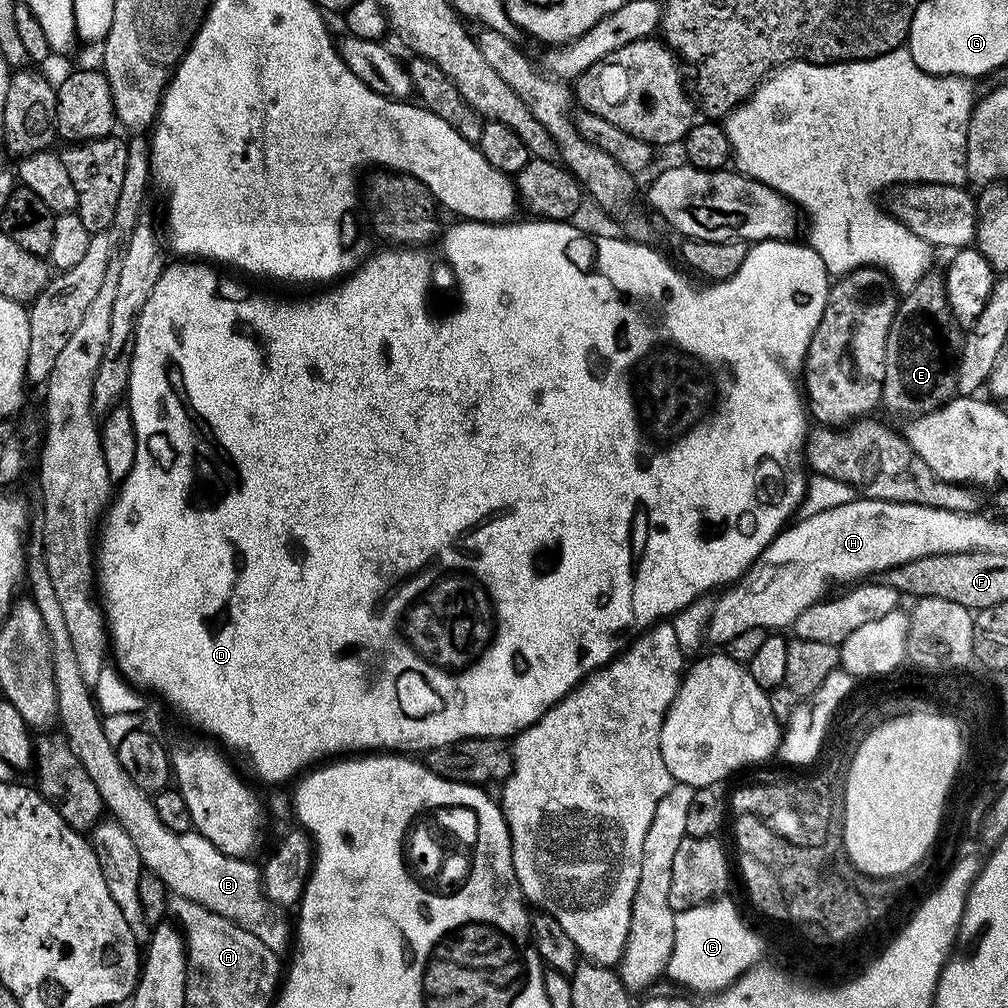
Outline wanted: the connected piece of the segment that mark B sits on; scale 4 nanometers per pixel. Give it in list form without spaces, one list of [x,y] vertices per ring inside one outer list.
[[[39,542],[29,543],[26,548],[26,584],[32,587],[30,599],[38,606],[38,614],[42,614],[42,622],[46,622],[46,630],[52,643],[59,727],[64,727],[64,738],[82,762],[86,774],[90,774],[94,786],[98,786],[98,794],[104,799],[107,811],[120,821],[126,834],[134,838],[134,846],[138,846],[140,861],[145,869],[149,873],[152,871],[173,892],[173,897],[206,906],[206,910],[222,914],[222,918],[254,934],[254,938],[258,938],[258,942],[262,942],[262,946],[266,946],[271,952],[287,953],[294,932],[290,927],[290,920],[280,913],[283,911],[264,895],[261,869],[257,865],[255,868],[251,859],[228,857],[195,830],[166,830],[166,826],[158,822],[158,810],[154,810],[152,796],[139,788],[130,778],[130,774],[126,774],[126,770],[122,770],[114,740],[108,737],[108,732],[104,729],[105,721],[96,707],[93,693],[89,685],[82,682],[78,662],[74,659],[74,646],[70,646],[70,634],[67,633],[66,622],[62,619],[62,606],[58,603],[54,586],[50,584],[50,574],[46,570],[44,546]]]

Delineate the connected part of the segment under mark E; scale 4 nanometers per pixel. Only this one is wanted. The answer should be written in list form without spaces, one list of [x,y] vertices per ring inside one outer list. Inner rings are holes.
[[[943,271],[927,272],[910,291],[903,293],[902,299],[896,305],[894,322],[886,338],[883,407],[888,407],[892,412],[901,412],[904,418],[911,418],[933,412],[935,408],[941,408],[953,399],[958,392],[956,383],[960,355],[964,349],[964,337],[962,326],[954,318],[950,302],[946,298]]]

